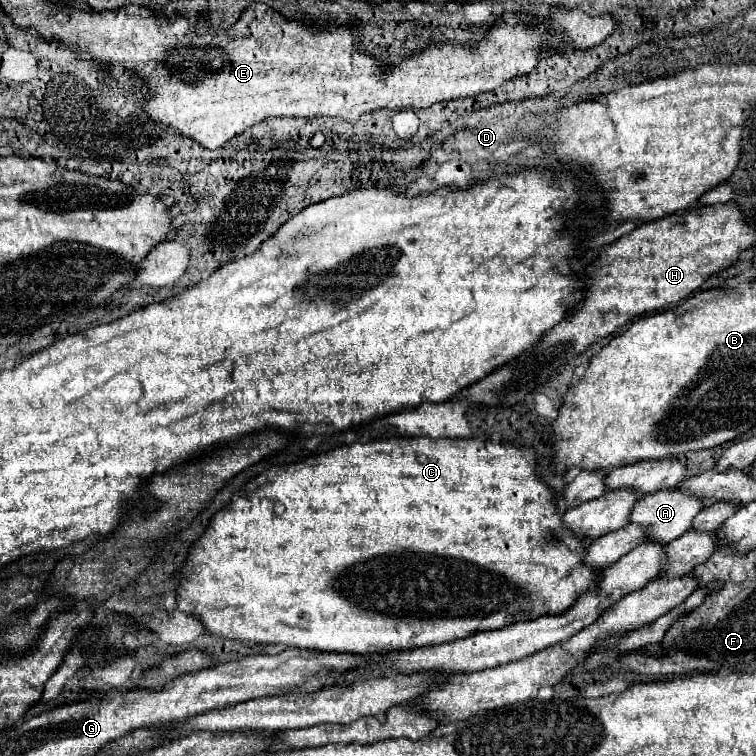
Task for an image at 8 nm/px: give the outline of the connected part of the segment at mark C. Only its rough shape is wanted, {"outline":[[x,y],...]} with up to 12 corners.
{"outline":[[354,442],[191,549],[215,635],[355,655],[597,591],[531,447]]}

